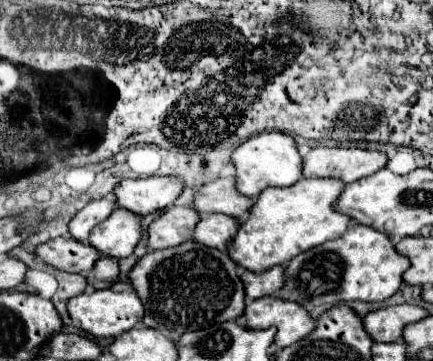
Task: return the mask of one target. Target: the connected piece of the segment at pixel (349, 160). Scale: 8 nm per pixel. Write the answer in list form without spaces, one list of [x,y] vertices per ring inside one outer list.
[[[313,148],[303,158],[305,178],[339,178],[349,184],[365,178],[387,164],[383,152],[367,152],[357,148]]]

